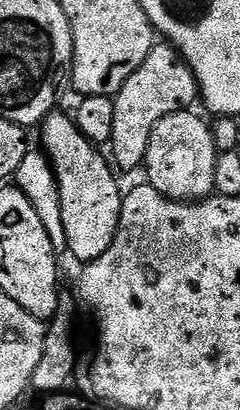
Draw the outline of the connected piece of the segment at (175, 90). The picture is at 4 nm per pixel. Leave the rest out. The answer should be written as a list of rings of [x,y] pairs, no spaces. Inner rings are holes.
[[[168,41],[154,42],[147,61],[127,77],[127,85],[112,96],[114,103],[114,128],[111,129],[109,143],[113,147],[111,159],[118,168],[133,171],[144,164],[147,157],[147,144],[151,142],[151,129],[159,125],[163,117],[171,113],[190,110],[199,99],[199,88],[195,73],[185,63],[176,47]]]

